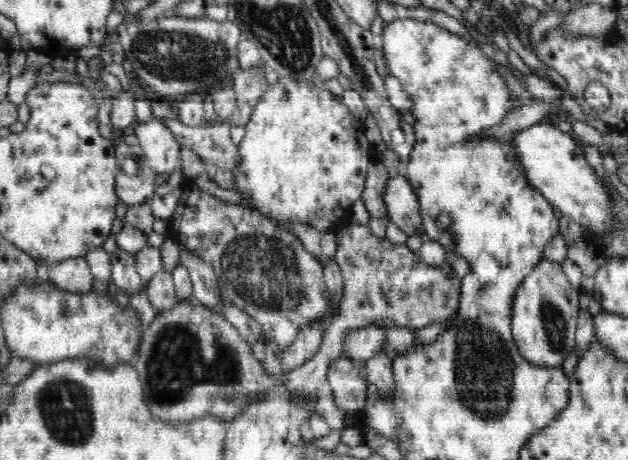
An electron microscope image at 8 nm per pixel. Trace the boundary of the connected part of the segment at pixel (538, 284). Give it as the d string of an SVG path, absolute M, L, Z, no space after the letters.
M545 257L515 291L510 327L520 356L539 366L561 367L565 357L576 349L575 331L579 316L580 288L573 286L562 265Z

